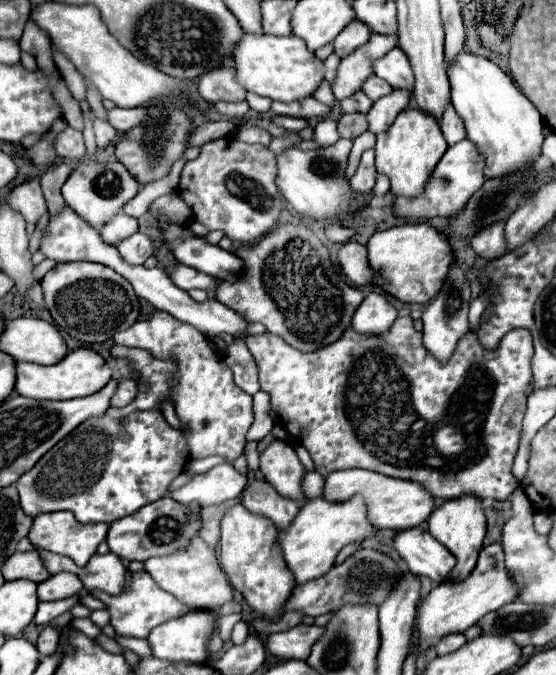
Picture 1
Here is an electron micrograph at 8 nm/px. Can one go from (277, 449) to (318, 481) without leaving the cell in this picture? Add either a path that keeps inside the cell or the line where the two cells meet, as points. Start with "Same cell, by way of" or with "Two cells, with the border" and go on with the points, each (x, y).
Two cells, with the border (305, 501), (305, 496), (301, 489), (301, 483), (302, 478), (304, 477), (304, 472), (307, 471)

